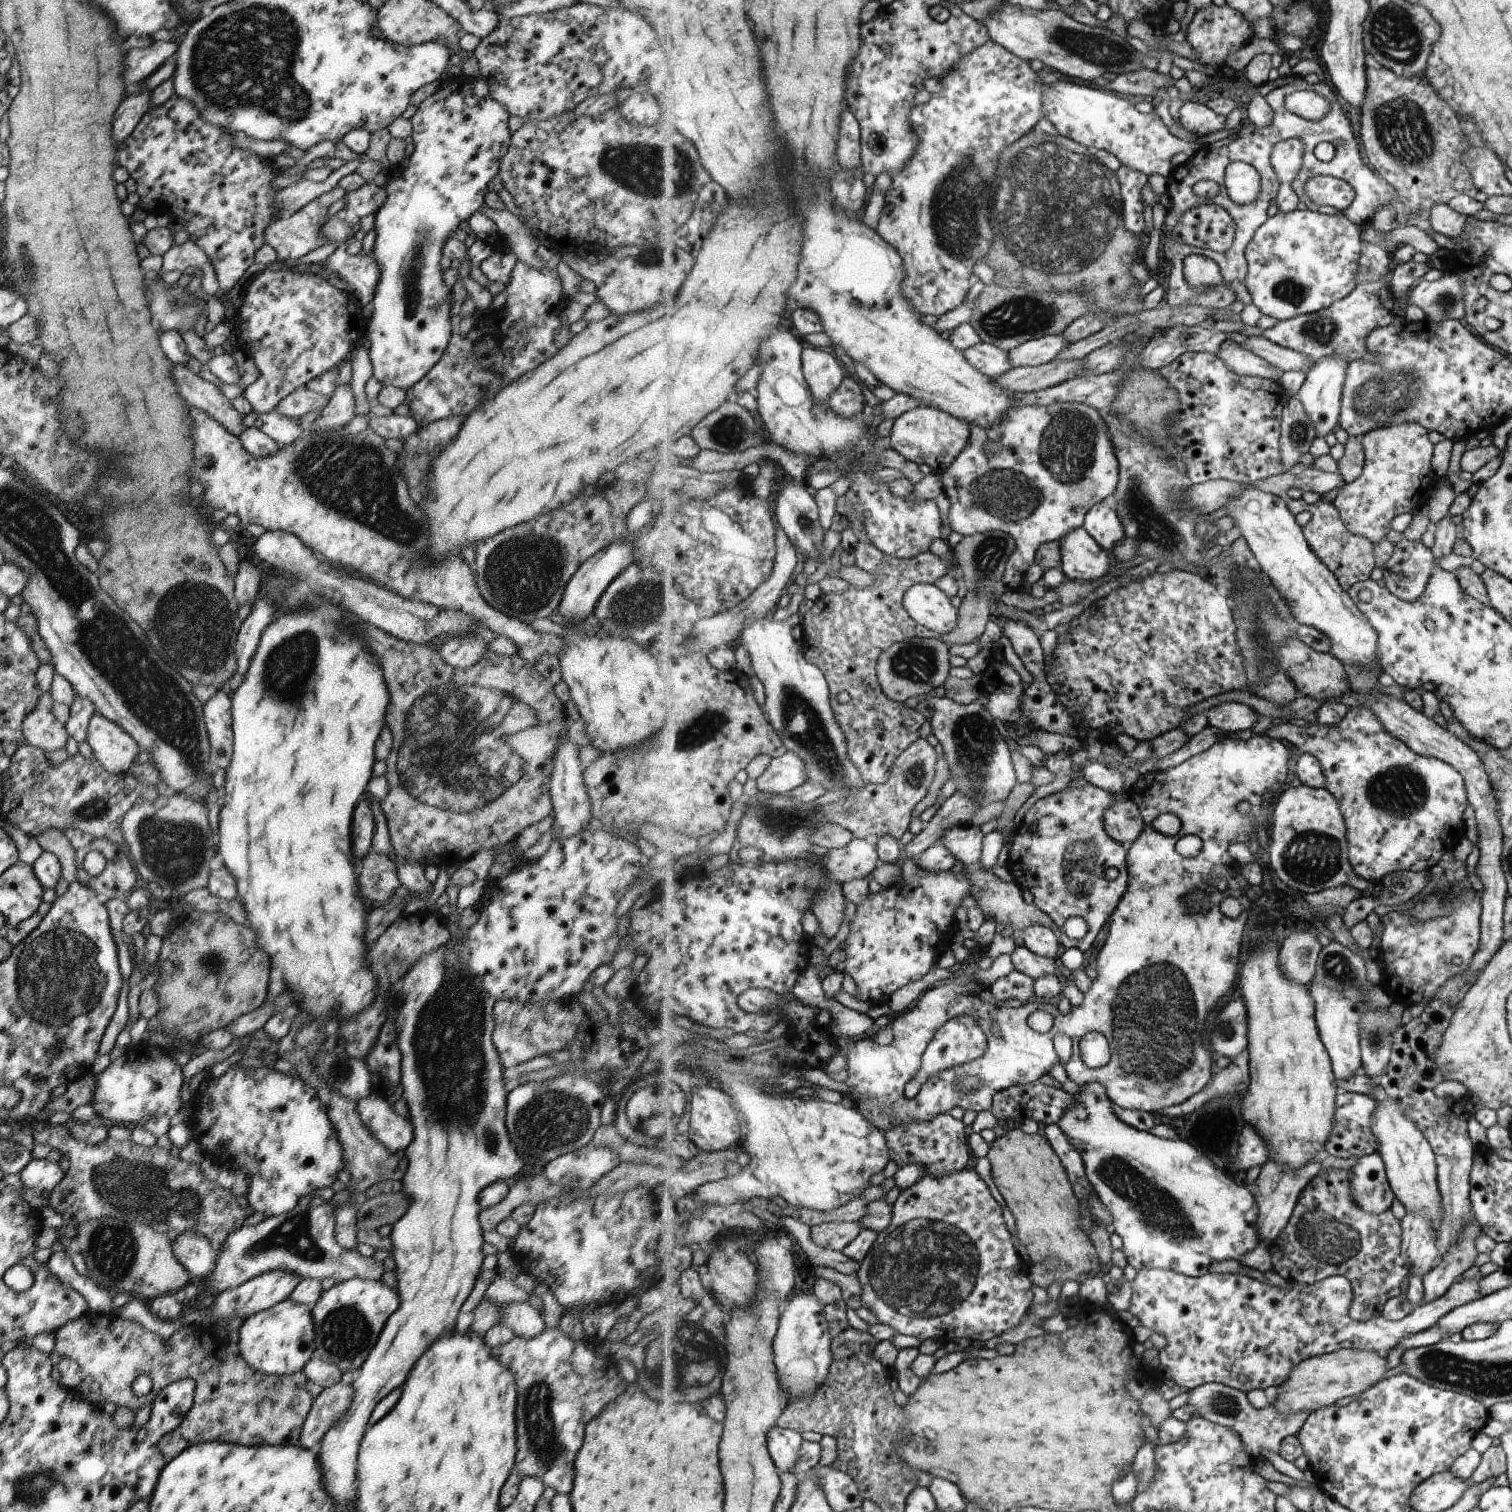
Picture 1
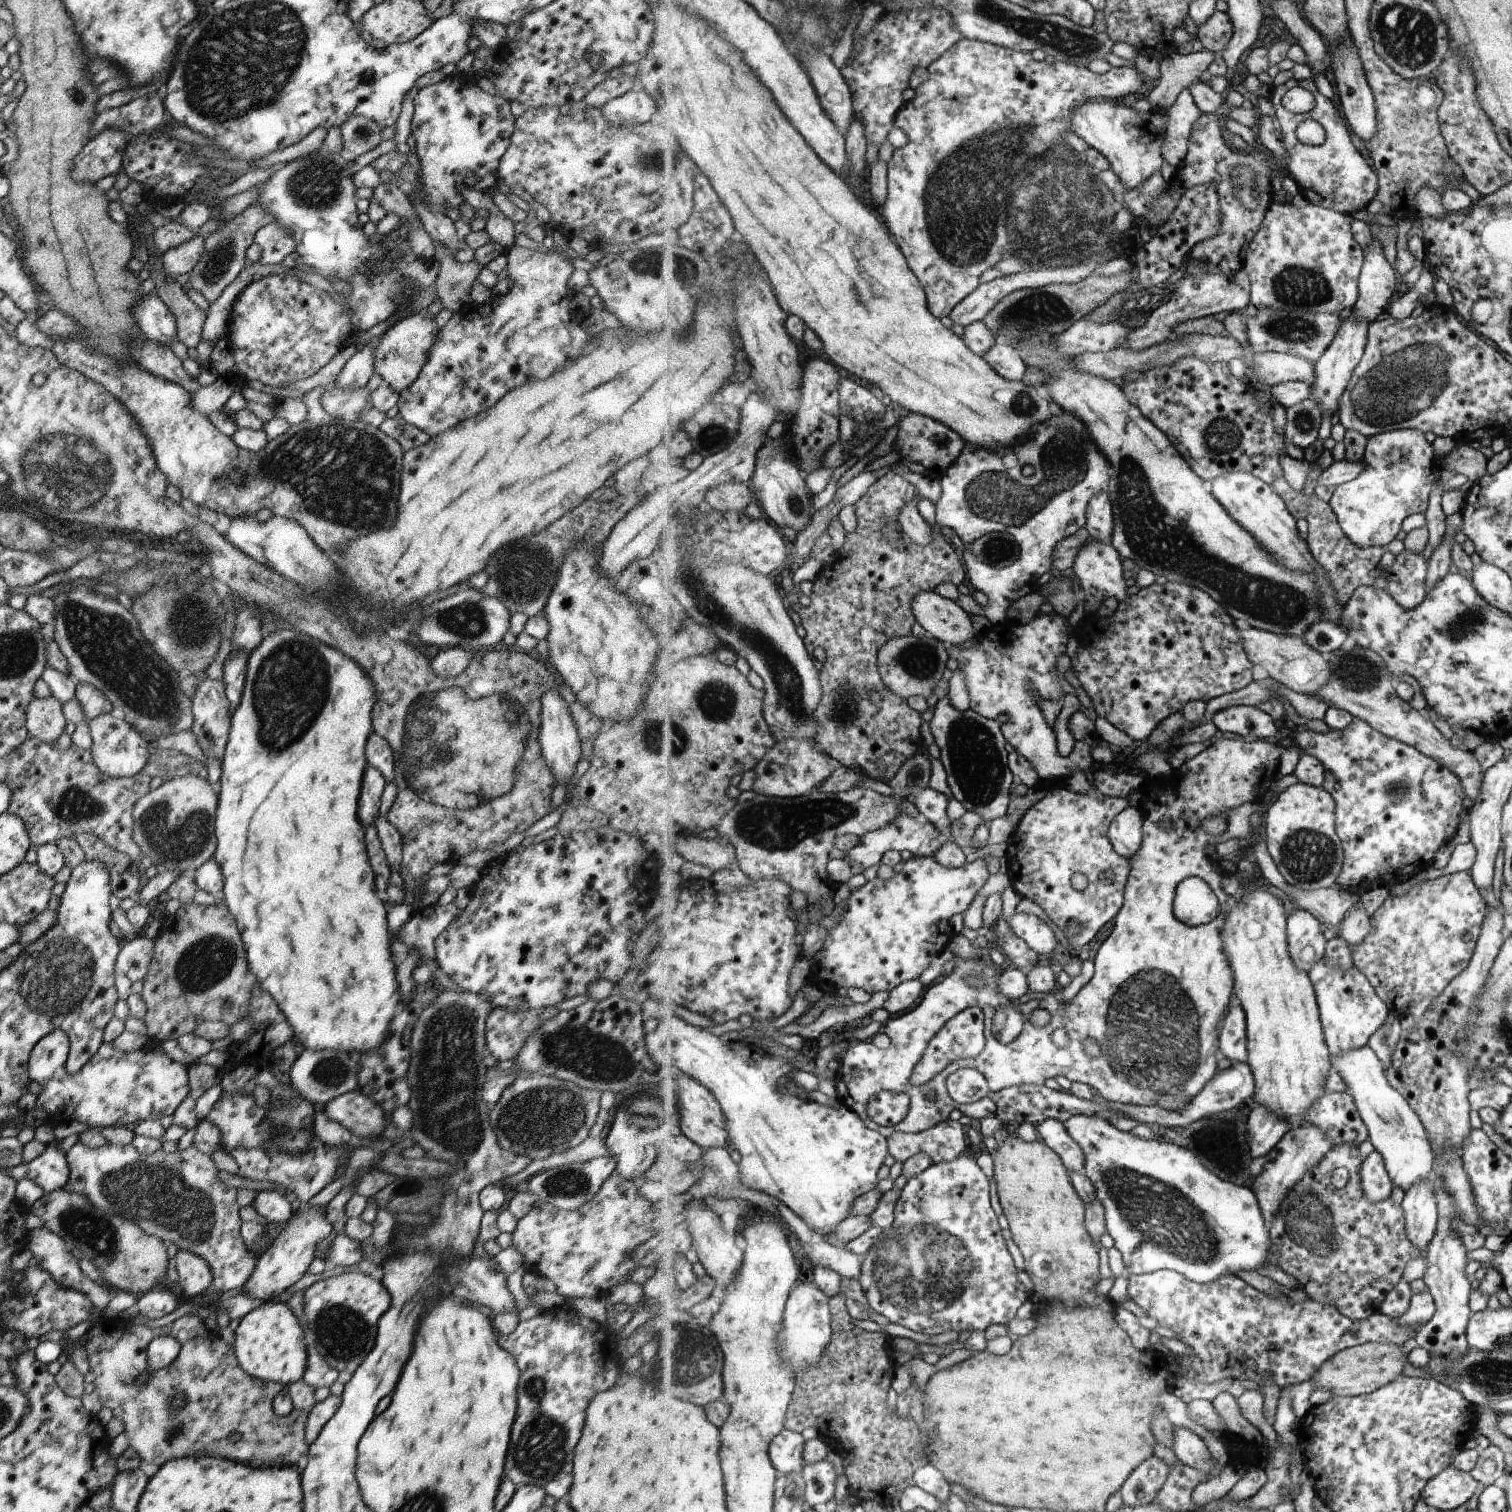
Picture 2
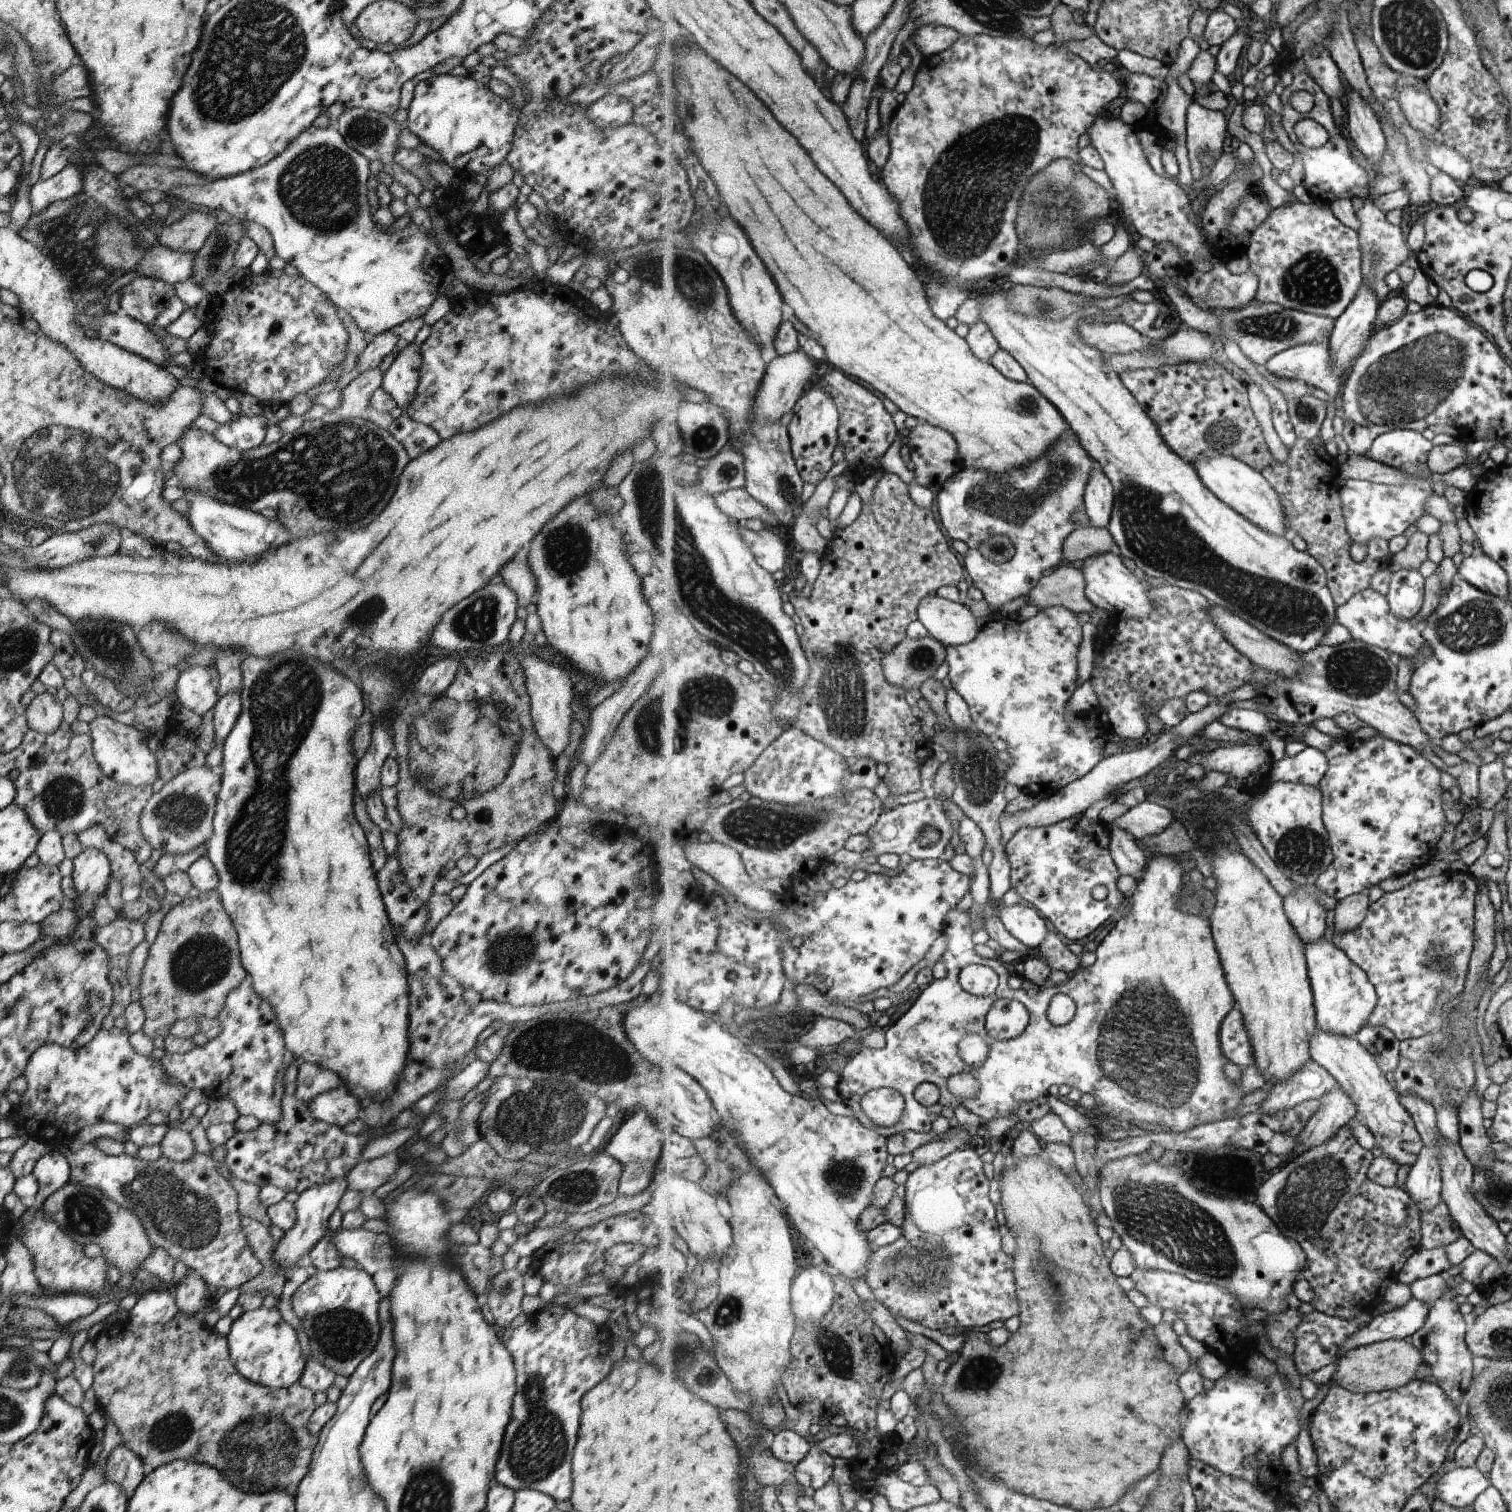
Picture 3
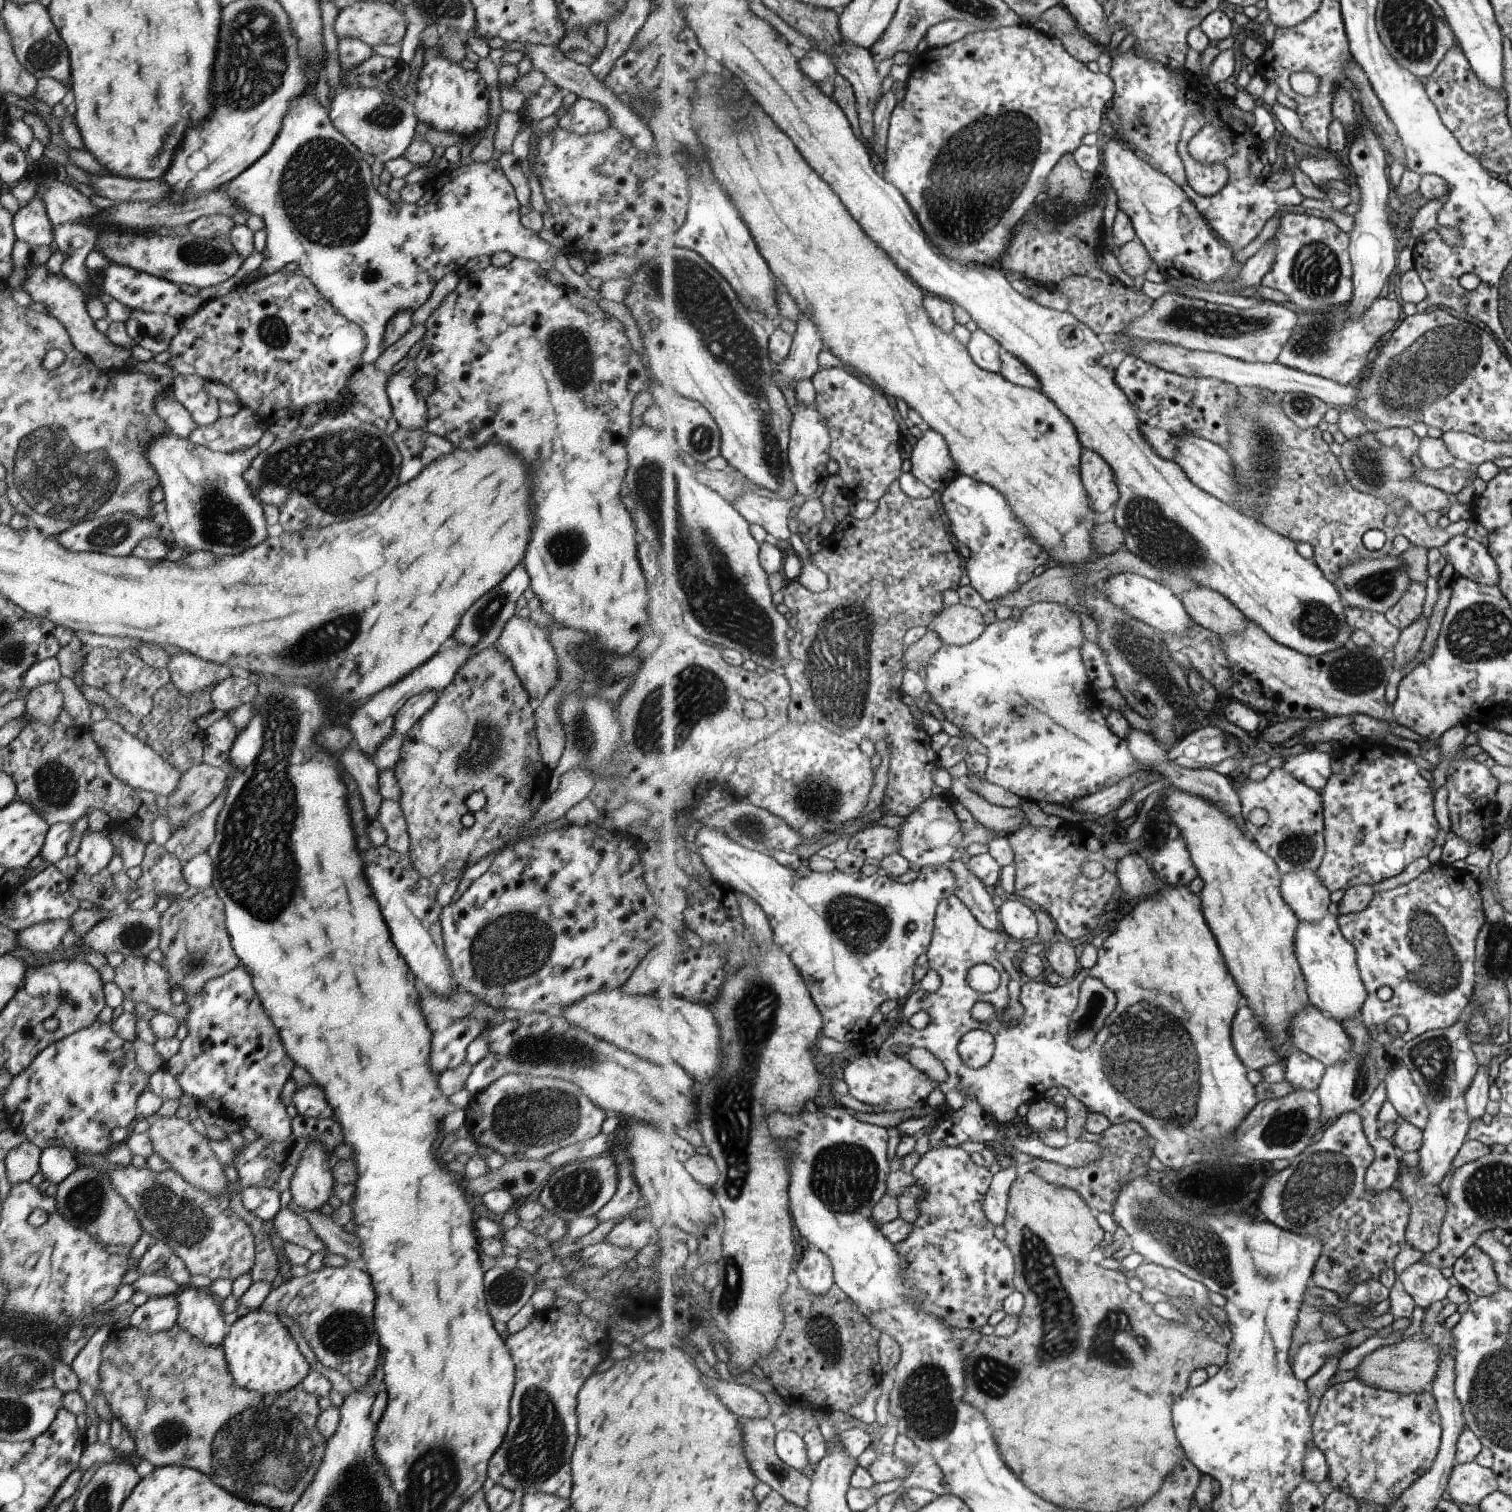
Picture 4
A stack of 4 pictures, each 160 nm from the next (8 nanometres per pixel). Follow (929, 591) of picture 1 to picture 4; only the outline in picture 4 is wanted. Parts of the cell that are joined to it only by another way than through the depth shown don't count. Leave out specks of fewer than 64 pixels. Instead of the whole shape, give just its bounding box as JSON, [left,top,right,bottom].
[929,603,988,645]

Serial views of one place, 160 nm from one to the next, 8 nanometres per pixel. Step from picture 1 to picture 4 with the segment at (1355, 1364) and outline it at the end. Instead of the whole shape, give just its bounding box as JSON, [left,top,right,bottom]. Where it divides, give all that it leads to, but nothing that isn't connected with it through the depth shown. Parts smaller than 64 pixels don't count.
[1355,1339,1442,1395]

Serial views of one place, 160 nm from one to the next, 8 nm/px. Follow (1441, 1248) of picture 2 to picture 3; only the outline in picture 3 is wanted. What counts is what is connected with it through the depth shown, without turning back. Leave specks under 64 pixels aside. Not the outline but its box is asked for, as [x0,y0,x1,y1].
[1413,1288,1474,1407]

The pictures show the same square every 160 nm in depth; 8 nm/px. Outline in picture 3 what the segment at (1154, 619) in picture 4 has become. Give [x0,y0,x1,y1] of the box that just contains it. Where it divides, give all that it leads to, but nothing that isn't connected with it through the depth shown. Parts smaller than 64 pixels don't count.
[1081,552,1156,619]

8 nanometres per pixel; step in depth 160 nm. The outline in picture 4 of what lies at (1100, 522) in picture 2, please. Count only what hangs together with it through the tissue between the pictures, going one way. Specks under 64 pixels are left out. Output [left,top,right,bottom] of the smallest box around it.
[1082,450,1119,512]

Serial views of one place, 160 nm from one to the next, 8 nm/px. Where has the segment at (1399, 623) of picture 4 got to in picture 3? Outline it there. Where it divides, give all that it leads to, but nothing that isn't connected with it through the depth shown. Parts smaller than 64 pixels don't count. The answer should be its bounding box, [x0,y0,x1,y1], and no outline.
[1387,569,1426,618]

